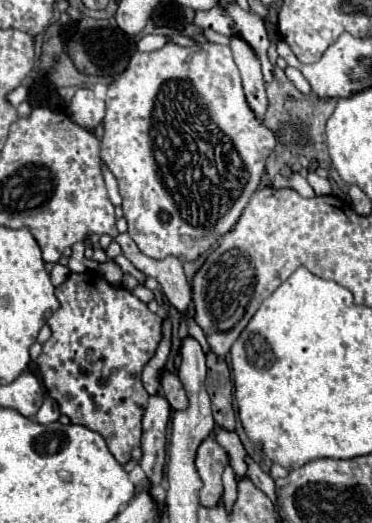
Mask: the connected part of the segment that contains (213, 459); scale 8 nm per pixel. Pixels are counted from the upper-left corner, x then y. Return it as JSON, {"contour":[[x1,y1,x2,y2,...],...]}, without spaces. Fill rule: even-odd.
{"contour":[[208,436,196,452,196,472,204,482,200,490,200,502,204,506,214,506,214,502,220,502,222,498,222,470,226,462,226,450,214,440,214,436]]}

